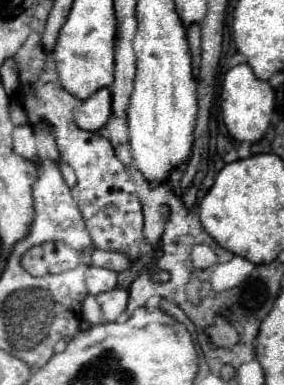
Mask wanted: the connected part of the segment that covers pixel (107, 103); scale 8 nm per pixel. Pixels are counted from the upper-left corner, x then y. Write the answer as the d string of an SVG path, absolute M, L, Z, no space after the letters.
M107 87L99 89L89 99L79 101L73 111L75 123L85 131L99 131L109 121L111 115L113 115L111 91Z

